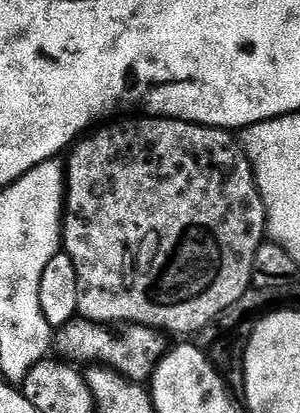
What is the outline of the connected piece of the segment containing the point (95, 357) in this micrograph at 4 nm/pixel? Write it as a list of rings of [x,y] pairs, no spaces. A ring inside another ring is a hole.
[[[77,316],[56,330],[52,338],[52,346],[57,357],[70,364],[101,364],[110,367],[118,374],[123,374],[130,382],[149,383],[154,377],[154,369],[158,367],[168,349],[167,339],[150,326],[131,325],[122,328],[119,334],[110,332],[109,327],[101,323],[89,322],[86,318]]]

